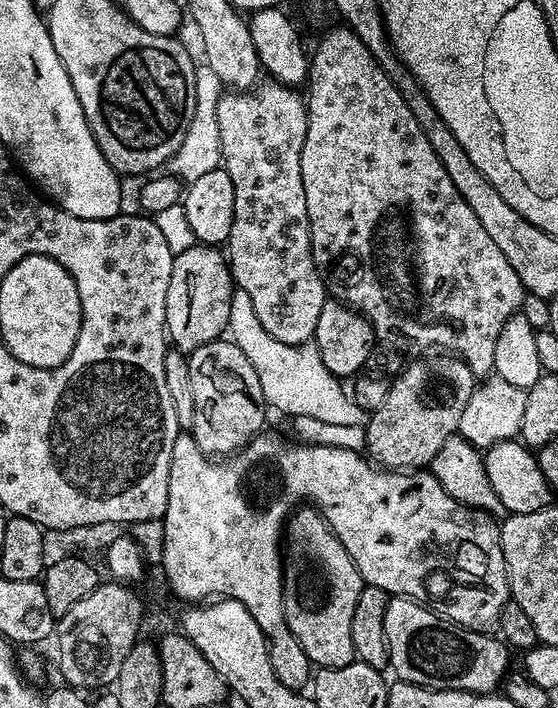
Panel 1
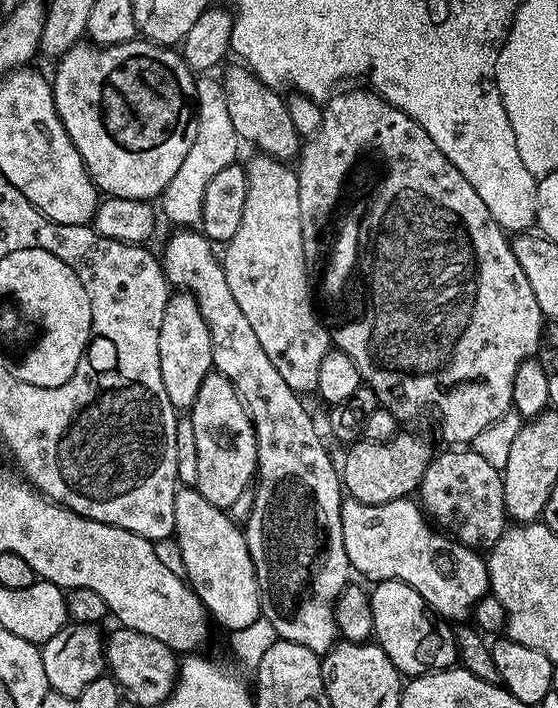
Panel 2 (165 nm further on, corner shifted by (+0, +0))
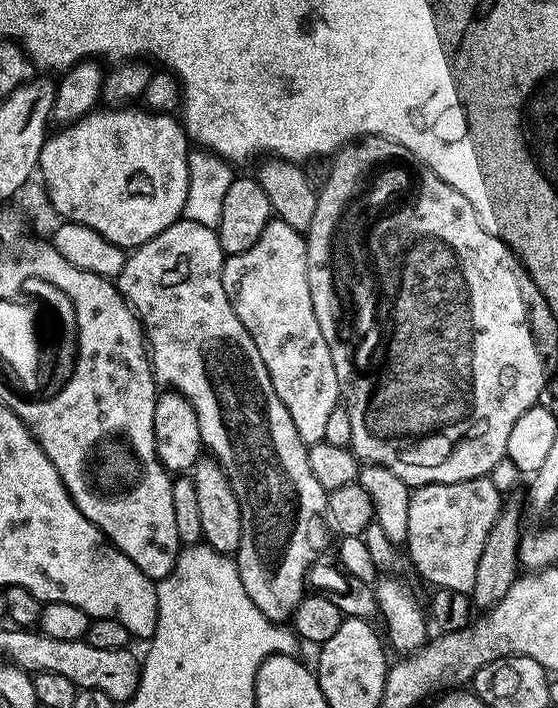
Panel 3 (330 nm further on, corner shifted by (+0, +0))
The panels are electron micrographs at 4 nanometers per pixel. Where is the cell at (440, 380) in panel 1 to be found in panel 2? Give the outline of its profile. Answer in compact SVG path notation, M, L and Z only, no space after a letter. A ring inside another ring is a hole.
M396 434L384 443L360 438L349 448L352 449L344 456L344 468L342 464L342 488L360 504L394 504L408 498L404 496L411 492L413 495L419 489L426 466L434 455L430 445L419 444L414 437L402 434Z

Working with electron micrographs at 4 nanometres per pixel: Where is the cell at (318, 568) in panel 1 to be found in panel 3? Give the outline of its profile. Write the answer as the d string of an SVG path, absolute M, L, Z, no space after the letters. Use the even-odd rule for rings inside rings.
M181 218L166 230L162 230L162 234L158 234L150 242L141 244L139 248L135 249L125 259L120 275L115 277L114 283L125 302L139 317L144 329L148 355L152 361L152 374L156 378L157 385L168 390L175 389L188 399L190 406L194 406L194 414L198 414L200 443L207 451L208 448L212 451L209 452L211 459L217 460L223 466L224 473L228 476L229 482L232 483L232 489L238 498L238 506L242 514L242 542L234 553L234 559L240 568L242 586L246 586L246 594L250 594L250 602L254 602L254 606L258 606L258 610L262 610L262 614L266 614L266 618L277 622L288 622L295 617L296 607L300 605L301 600L306 595L304 579L308 576L308 567L328 548L328 536L330 537L330 524L326 519L328 493L324 491L318 478L314 478L314 470L310 470L309 445L304 444L298 430L294 430L294 418L290 418L286 406L282 406L282 398L278 398L278 394L270 382L266 362L262 362L262 354L258 354L258 346L254 346L254 338L250 338L246 326L242 326L238 314L234 314L234 306L230 306L230 302L226 298L226 290L222 286L222 278L220 277L220 271L226 264L224 259L226 259L226 253L220 245L217 229L207 228L193 220Z

